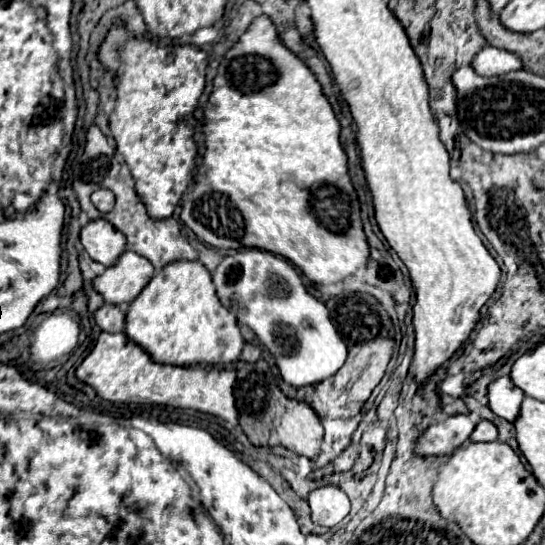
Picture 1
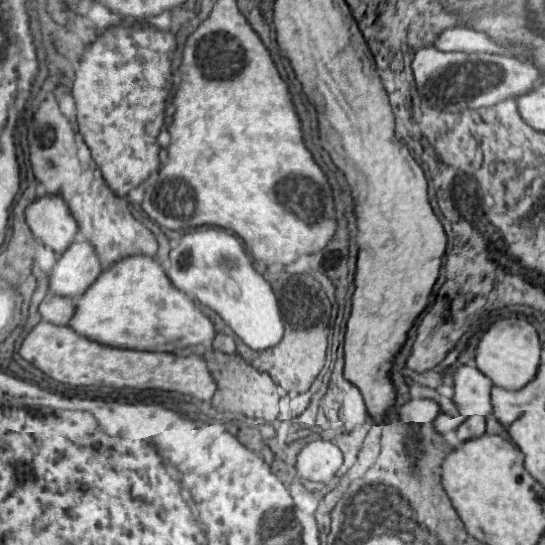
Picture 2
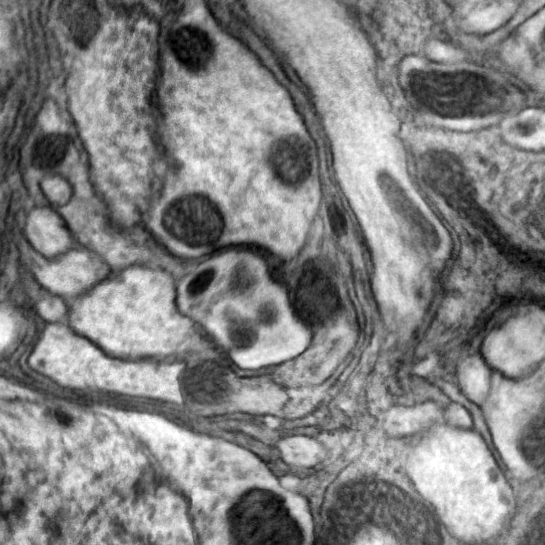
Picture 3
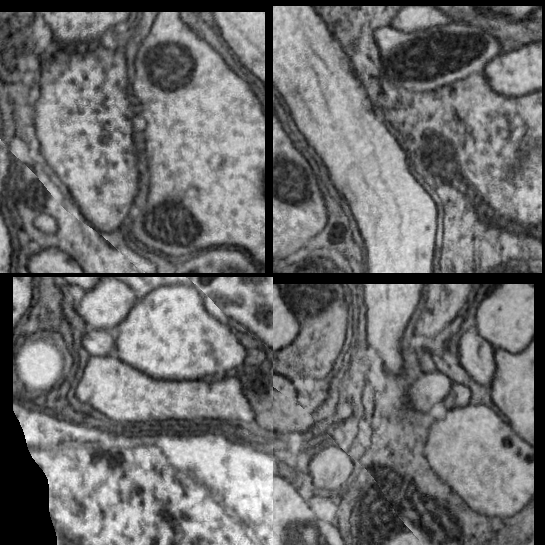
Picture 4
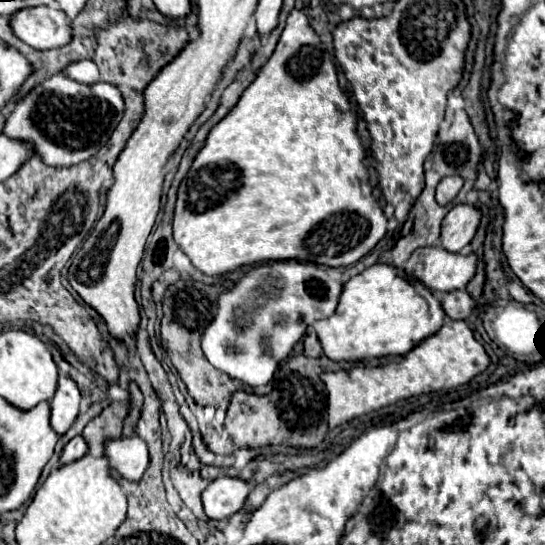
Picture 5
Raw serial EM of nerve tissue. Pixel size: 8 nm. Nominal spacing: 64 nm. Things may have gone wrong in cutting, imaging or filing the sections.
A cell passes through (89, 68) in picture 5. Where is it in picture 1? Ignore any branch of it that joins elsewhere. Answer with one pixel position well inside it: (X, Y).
(490, 62)

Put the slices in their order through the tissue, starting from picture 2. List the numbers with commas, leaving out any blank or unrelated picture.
2, 4, 1, 3, 5

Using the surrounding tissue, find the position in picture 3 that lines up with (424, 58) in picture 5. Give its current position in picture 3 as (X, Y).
(82, 43)

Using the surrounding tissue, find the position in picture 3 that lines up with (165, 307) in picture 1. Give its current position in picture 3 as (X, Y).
(118, 309)

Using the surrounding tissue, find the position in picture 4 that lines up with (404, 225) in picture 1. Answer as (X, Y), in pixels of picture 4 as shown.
(348, 174)

